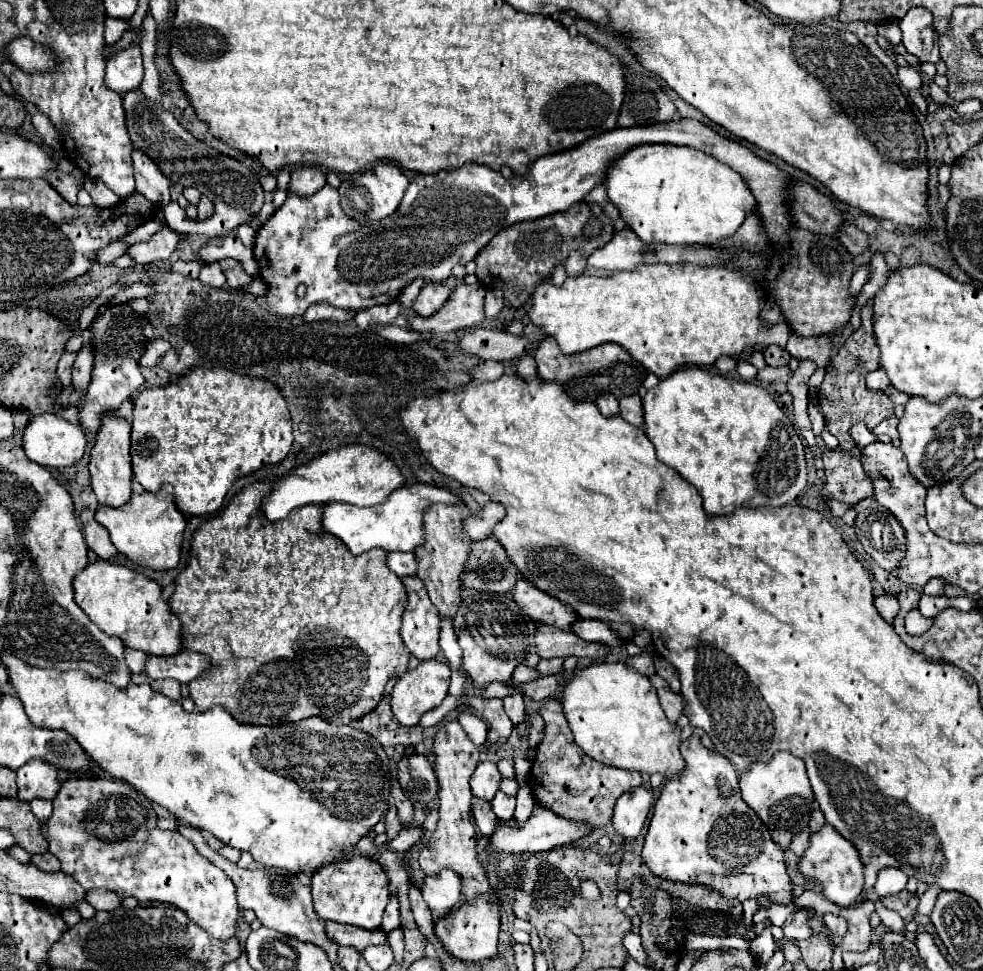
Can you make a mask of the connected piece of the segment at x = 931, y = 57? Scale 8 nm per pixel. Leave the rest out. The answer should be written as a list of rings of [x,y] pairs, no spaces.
[[[912,7],[902,19],[902,43],[920,63],[938,63],[938,33],[932,27],[932,15],[922,7]]]

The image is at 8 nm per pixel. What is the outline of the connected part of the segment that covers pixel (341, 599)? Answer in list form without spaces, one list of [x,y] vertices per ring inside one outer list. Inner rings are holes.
[[[254,483],[246,485],[242,493],[234,495],[228,507],[222,511],[222,515],[216,515],[214,519],[208,519],[202,523],[192,539],[190,549],[190,561],[184,567],[184,571],[174,579],[174,593],[168,601],[170,611],[182,621],[182,643],[186,649],[200,651],[210,657],[210,669],[206,669],[200,677],[192,679],[188,683],[190,699],[194,701],[198,711],[208,711],[214,705],[226,707],[226,711],[244,725],[284,725],[284,723],[298,723],[306,717],[322,717],[328,723],[336,725],[350,725],[352,721],[364,717],[366,713],[374,711],[378,703],[384,697],[384,687],[390,677],[400,677],[408,669],[410,651],[404,647],[398,629],[402,623],[402,611],[406,603],[406,591],[398,575],[392,575],[388,571],[388,565],[384,563],[386,555],[384,551],[370,551],[368,555],[354,557],[344,543],[338,543],[338,539],[332,539],[330,535],[324,535],[320,531],[320,511],[322,505],[306,505],[292,509],[292,513],[286,519],[280,521],[266,521],[260,513],[262,497],[270,491],[270,483]],[[332,639],[344,639],[344,645],[332,645]]]

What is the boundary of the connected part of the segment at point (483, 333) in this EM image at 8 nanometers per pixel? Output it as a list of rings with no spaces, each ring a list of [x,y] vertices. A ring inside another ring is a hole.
[[[474,329],[464,335],[458,345],[480,359],[492,361],[510,361],[530,351],[530,341],[524,335],[510,335],[506,331],[490,331],[490,329]]]

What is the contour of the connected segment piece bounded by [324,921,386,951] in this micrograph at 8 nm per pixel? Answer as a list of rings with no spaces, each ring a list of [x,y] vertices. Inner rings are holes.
[[[326,921],[324,923],[324,931],[326,931],[328,939],[332,939],[336,945],[356,947],[358,951],[364,951],[368,945],[386,943],[386,935],[380,929],[376,929],[376,931],[364,931],[360,927],[340,925],[340,923]]]

